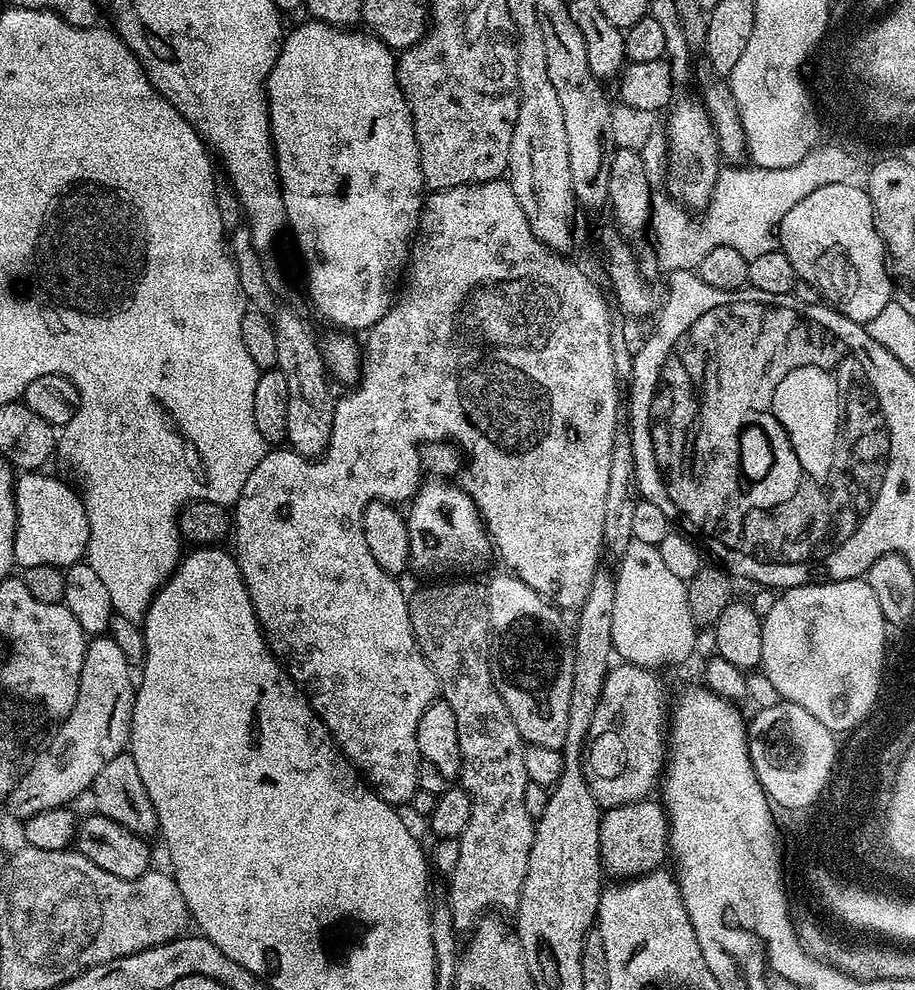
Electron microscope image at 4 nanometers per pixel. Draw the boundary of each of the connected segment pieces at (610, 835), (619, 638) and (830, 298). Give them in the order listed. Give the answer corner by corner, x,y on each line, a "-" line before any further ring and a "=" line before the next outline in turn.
652,798
636,800
633,804
623,804
617,808
607,809
600,818
600,863
603,871
612,878
635,878
647,872
657,871
660,864
669,855
668,814
663,803
652,801
=
633,540
626,554
618,558
620,570
615,571
616,593
614,594
614,626
612,627
612,647
621,661
637,664
643,668
660,670
663,664
684,660
696,644
697,625
688,605
688,586
662,562
657,545
=
855,183
827,184
814,190
811,196
802,198
788,211
788,215
780,220
778,229
782,239
779,241
779,251
790,258
790,266
794,266
797,277
808,284
813,284
821,292
823,299
836,311
850,318
855,324
865,326
882,310
882,306
893,303
893,277
889,269
880,263
885,263
886,256
882,251
880,235
876,233
876,221
872,214
872,203
863,187
855,188

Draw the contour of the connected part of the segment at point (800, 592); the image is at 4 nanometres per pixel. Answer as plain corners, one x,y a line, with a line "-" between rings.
857,578
799,584
777,596
780,597
776,600
776,664
765,663
762,672
787,703
810,710
834,734
851,733
873,715
876,700
881,699
886,621
878,598
874,598
874,590
870,590
867,579

